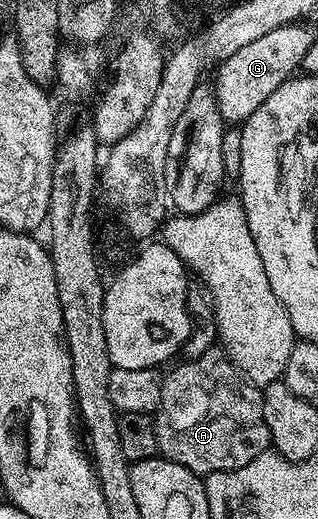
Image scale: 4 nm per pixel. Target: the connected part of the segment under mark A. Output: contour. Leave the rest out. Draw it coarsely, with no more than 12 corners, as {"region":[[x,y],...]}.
{"region":[[221,347],[163,378],[159,453],[206,475],[272,448]]}

